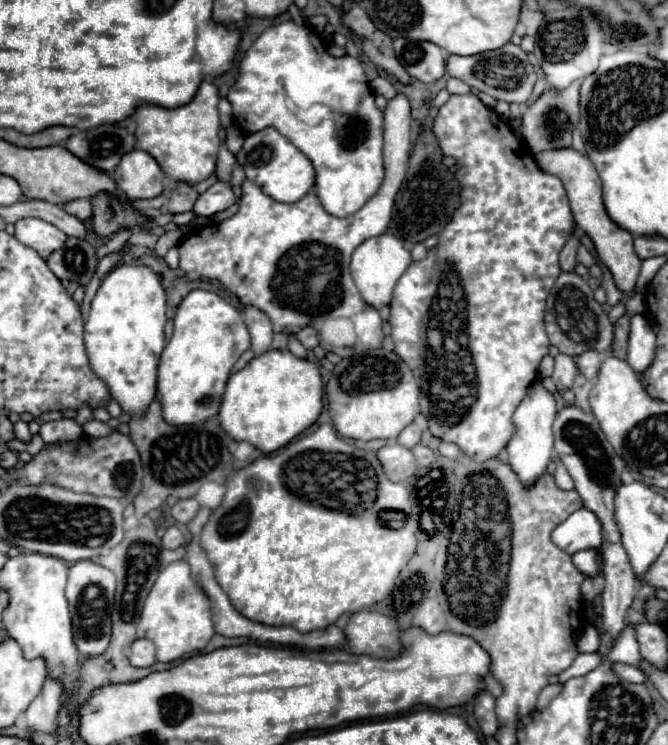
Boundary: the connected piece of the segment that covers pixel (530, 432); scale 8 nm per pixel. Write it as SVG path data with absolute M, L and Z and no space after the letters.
M534 381L532 387L528 389L526 397L518 405L514 413L514 423L516 423L516 435L508 443L508 463L512 471L516 473L518 481L524 487L532 487L544 473L552 457L552 423L556 417L556 401L554 395L548 393L542 385L542 381Z

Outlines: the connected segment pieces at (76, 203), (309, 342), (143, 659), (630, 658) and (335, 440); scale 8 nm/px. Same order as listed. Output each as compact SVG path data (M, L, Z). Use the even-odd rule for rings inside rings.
M74 199L74 201L68 201L68 203L62 205L62 209L64 209L68 215L78 217L80 221L86 221L86 219L88 219L88 211L92 211L88 199Z
M304 327L302 331L298 331L296 333L296 339L300 339L300 343L306 349L314 349L318 345L318 337L316 337L316 331L312 327Z
M136 639L130 647L130 663L134 667L150 667L156 663L154 643L150 639Z
M634 623L624 625L624 629L620 631L620 637L608 657L614 659L616 663L626 663L626 665L640 669L642 655L640 655L640 645L636 639L636 625Z
M322 423L310 435L288 443L282 451L260 457L248 467L236 471L226 483L226 495L220 507L214 509L212 515L208 517L208 523L200 533L200 543L204 543L204 549L208 551L208 559L214 565L218 585L230 597L230 603L236 607L236 611L240 611L244 617L256 623L290 625L300 633L308 633L314 629L326 629L328 625L336 623L336 619L344 613L356 613L364 607L384 601L392 593L400 571L414 555L418 527L420 527L420 507L412 503L410 489L404 483L392 483L384 475L374 451L364 451L354 447L352 443L346 443L342 437L336 435L336 429L332 425Z

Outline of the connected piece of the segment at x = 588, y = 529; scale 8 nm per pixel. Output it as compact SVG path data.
M578 509L566 521L562 521L552 531L552 543L566 553L576 553L582 549L598 549L602 547L602 525L596 515L588 509Z

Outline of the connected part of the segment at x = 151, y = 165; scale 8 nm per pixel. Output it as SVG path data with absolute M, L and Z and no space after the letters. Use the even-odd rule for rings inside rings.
M132 149L128 155L122 155L112 179L128 199L152 199L164 189L164 173L158 163L140 149Z

